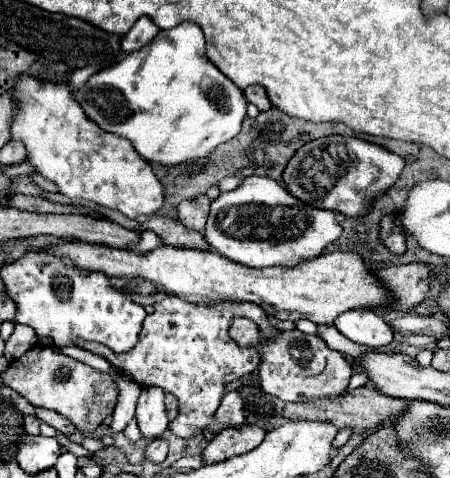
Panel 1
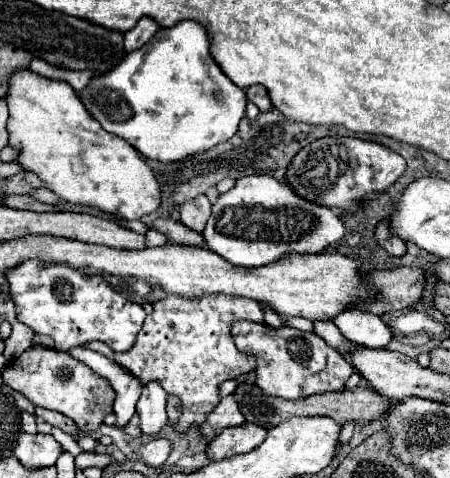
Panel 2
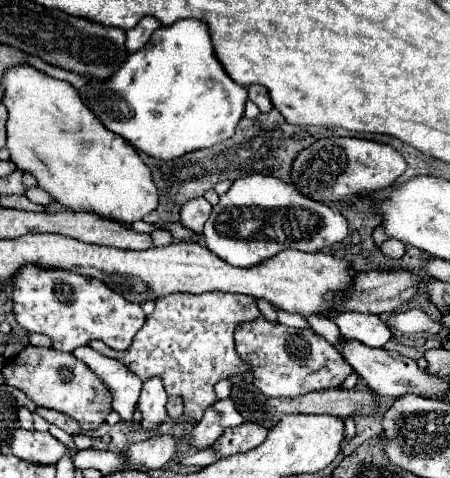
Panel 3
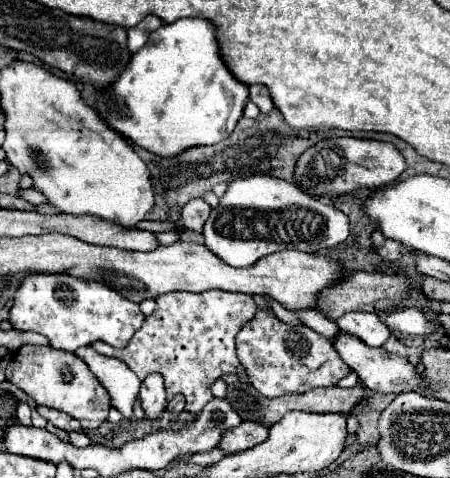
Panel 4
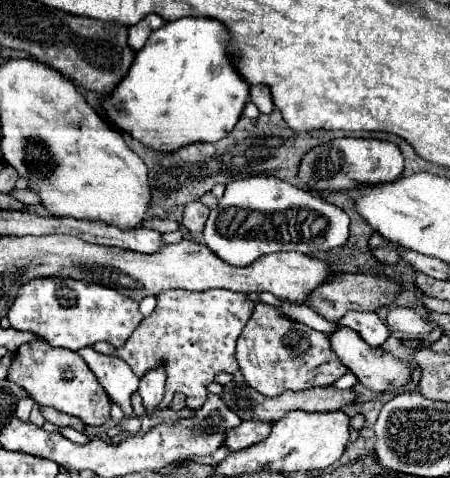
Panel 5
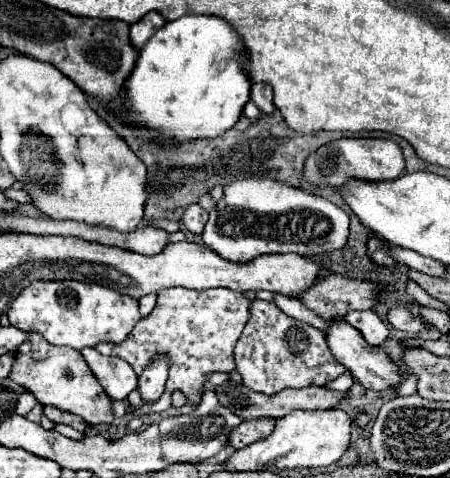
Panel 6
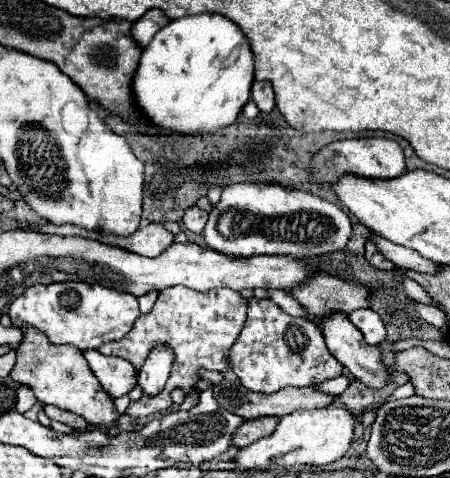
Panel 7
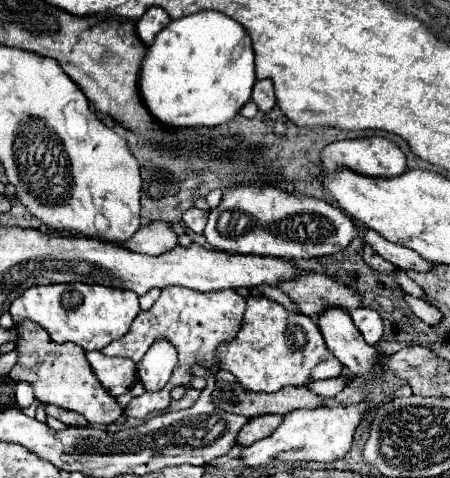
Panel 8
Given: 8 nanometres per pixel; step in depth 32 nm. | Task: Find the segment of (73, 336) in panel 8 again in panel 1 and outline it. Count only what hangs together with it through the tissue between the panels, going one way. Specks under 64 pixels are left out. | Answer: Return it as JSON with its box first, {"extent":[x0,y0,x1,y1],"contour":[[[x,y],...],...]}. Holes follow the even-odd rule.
{"extent":[2,252,146,352],"contour":[[[44,252],[28,254],[2,268],[8,296],[16,302],[16,322],[28,324],[38,336],[50,336],[56,348],[72,346],[76,340],[94,340],[114,352],[136,346],[146,312],[140,304],[116,292],[100,272],[84,272],[70,260]]]}

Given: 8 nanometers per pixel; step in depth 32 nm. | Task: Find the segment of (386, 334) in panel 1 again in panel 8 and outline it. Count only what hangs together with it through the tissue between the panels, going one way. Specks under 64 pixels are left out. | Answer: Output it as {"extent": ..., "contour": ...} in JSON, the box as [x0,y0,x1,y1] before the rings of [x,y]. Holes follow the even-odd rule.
{"extent":[350,306,384,346],"contour":[[[362,306],[362,308],[354,308],[354,310],[350,312],[350,316],[352,316],[356,328],[362,332],[364,340],[366,340],[370,346],[376,344],[376,342],[382,338],[384,326],[382,326],[382,318],[380,318],[380,314],[378,314],[376,310]]]}

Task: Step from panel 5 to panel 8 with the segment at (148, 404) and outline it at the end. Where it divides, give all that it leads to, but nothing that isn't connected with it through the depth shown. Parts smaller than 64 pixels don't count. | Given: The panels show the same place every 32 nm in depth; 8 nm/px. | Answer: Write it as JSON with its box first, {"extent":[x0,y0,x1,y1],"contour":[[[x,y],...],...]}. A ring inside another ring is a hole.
{"extent":[138,340,178,392],"contour":[[[156,340],[138,364],[138,378],[148,392],[158,392],[178,366],[178,352],[172,342]]]}

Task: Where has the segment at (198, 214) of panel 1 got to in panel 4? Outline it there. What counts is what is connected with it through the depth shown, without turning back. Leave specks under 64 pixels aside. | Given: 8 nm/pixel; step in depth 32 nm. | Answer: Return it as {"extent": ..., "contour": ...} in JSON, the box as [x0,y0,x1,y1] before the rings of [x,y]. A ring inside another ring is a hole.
{"extent":[182,198,210,232],"contour":[[[196,198],[182,208],[182,226],[192,232],[202,232],[208,214],[210,214],[210,206],[202,198]]]}

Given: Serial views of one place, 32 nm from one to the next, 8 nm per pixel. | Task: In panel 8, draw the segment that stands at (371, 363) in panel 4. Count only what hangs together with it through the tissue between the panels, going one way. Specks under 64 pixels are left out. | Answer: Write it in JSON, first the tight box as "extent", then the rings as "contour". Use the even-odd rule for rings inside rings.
{"extent":[318,308,378,380],"contour":[[[326,308],[318,314],[318,328],[328,344],[328,350],[354,374],[366,380],[374,378],[378,352],[368,346],[352,324],[348,312],[340,308]]]}

